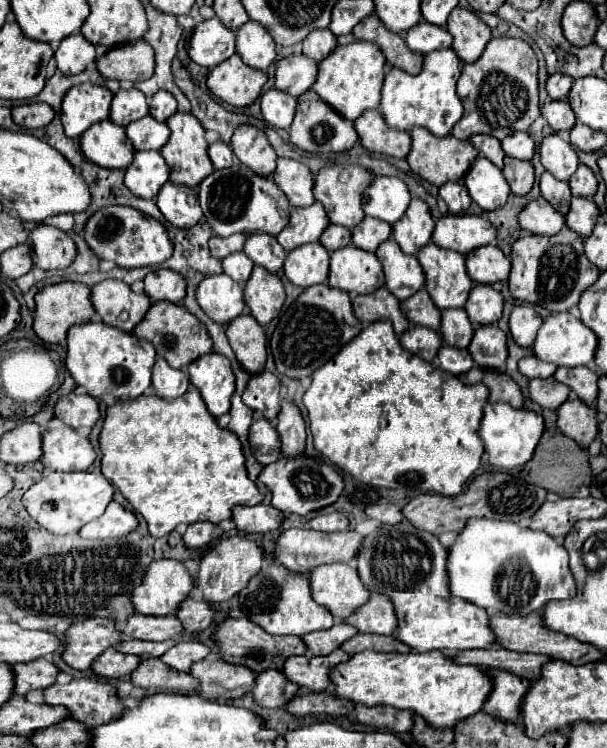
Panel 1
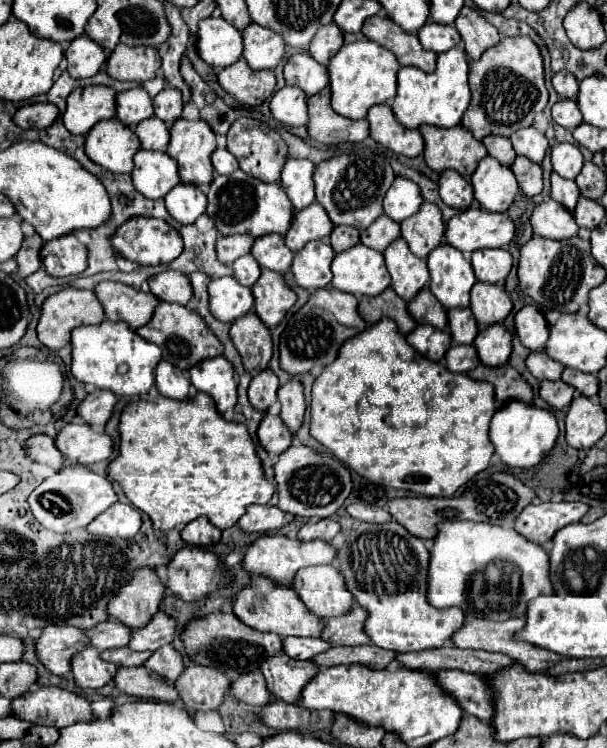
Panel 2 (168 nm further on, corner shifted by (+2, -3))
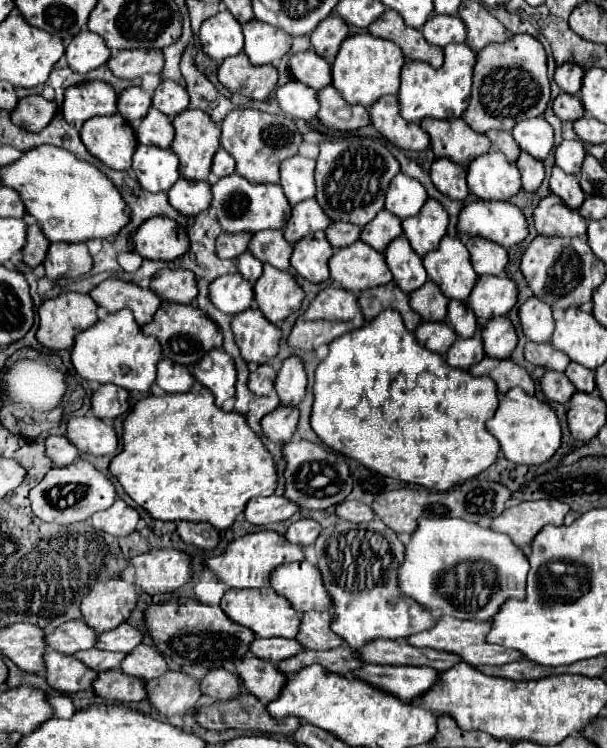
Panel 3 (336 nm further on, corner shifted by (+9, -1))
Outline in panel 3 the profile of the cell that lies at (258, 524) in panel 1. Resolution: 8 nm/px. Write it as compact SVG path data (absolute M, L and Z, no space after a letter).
M266 496L266 498L252 498L248 502L244 516L252 524L272 524L288 520L300 506L290 502L284 496Z

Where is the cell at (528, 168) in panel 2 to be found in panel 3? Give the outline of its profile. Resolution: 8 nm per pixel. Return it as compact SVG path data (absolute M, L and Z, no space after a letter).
M522 152L516 166L522 174L522 188L526 192L536 192L538 186L542 184L542 180L544 180L544 164L540 160L532 158L530 154Z

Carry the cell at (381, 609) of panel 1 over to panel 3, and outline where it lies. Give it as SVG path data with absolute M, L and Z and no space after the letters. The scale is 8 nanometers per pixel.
M306 612L300 620L300 632L296 640L308 650L330 650L344 644L344 640L332 630L328 630L328 622L332 622L332 612Z

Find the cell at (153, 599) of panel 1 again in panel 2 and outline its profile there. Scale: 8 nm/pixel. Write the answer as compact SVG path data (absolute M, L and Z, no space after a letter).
M139 568L135 576L115 594L111 600L109 616L127 624L129 628L143 628L159 612L165 598L165 586L161 584L155 568Z

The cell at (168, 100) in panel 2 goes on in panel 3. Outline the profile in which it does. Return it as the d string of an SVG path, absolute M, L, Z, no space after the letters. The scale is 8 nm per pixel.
M162 80L160 86L154 90L154 98L152 98L152 106L160 112L164 112L166 116L174 118L180 112L186 110L188 106L188 92L184 86L176 84L174 80Z

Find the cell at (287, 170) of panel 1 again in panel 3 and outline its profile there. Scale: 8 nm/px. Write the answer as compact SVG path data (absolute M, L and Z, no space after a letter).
M294 156L294 158L288 158L282 162L280 184L292 206L296 206L302 200L314 198L314 192L316 192L314 166L316 166L316 162L310 158L304 158L304 156Z

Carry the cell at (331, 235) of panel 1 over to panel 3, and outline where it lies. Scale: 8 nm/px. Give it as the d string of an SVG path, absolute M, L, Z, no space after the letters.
M332 222L330 228L326 230L326 236L328 236L328 242L338 250L342 246L354 244L360 238L360 232L362 232L360 226L354 226L348 222Z

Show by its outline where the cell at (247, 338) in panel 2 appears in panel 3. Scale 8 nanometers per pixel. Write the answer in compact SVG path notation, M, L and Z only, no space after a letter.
M258 308L232 316L232 332L246 362L268 364L278 354L282 330L274 326Z

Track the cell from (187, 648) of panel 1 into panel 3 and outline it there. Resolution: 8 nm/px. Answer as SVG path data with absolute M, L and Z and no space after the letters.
M140 644L132 652L126 654L120 670L128 676L152 680L152 678L160 678L168 668L166 668L162 654L154 646Z

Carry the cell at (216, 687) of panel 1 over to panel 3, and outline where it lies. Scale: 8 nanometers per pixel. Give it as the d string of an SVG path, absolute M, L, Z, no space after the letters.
M166 672L156 680L148 680L146 694L148 702L166 718L192 710L202 696L198 680L184 672Z

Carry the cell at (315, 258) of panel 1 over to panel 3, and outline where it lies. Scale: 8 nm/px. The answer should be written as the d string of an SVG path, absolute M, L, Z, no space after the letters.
M316 232L294 244L290 262L302 278L306 278L314 284L320 284L330 276L328 260L332 254L334 254L334 250L332 250L330 242L326 240L326 234Z

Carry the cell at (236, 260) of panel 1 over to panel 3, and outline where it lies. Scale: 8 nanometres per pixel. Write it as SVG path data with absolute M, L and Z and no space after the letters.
M244 252L242 256L238 256L236 260L238 264L238 272L248 280L248 282L256 282L262 274L262 262L258 258L254 258L250 252Z

